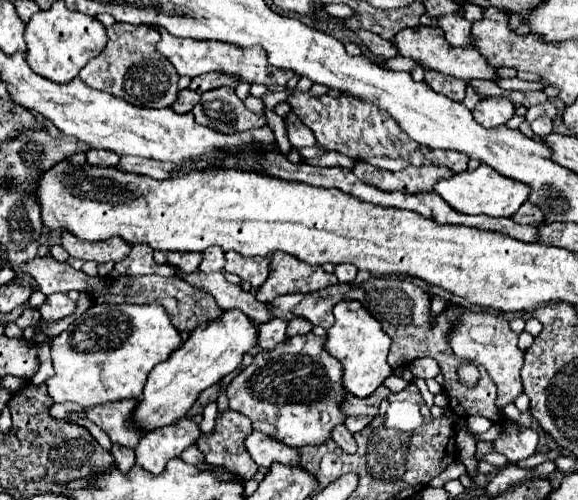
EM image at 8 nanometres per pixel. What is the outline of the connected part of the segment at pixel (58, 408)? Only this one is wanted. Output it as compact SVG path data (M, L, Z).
M73 402L54 403L50 408L49 413L57 419L64 419L70 413L75 413L78 416L86 419L84 408Z

